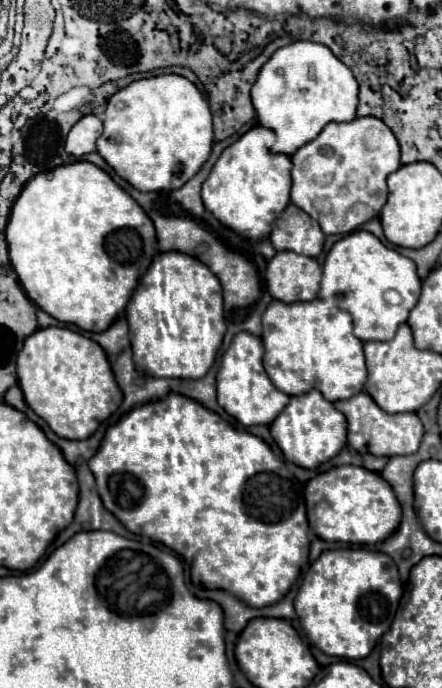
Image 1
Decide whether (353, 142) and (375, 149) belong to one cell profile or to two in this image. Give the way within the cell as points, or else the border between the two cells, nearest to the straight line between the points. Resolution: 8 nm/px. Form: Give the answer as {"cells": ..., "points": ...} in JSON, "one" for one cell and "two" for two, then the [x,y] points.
{"cells":"one","points":[[360,157]]}

